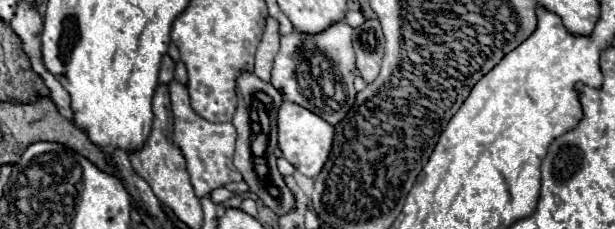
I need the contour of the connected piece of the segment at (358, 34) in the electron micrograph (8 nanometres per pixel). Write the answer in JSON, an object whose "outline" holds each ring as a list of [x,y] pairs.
{"outline":[[[366,19],[352,33],[352,43],[356,51],[356,67],[366,83],[372,83],[380,73],[380,63],[384,55],[384,33],[378,19]]]}

